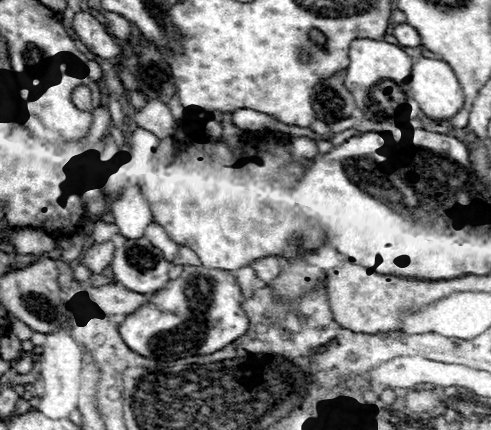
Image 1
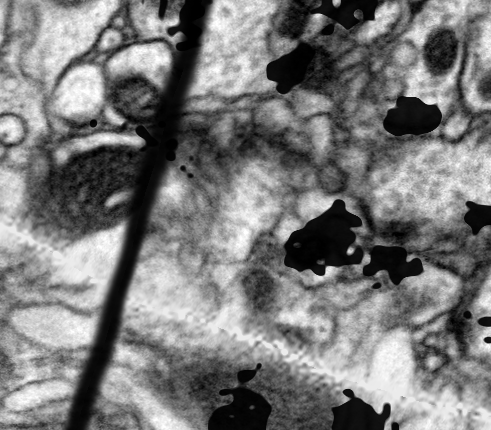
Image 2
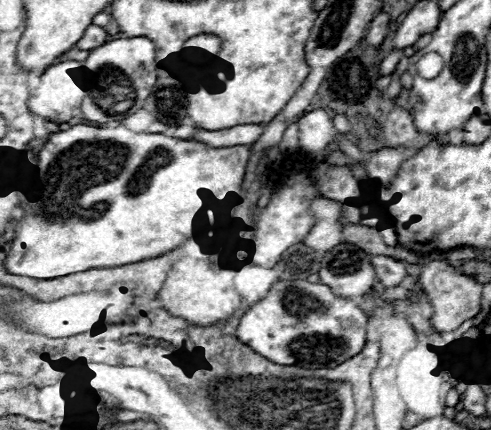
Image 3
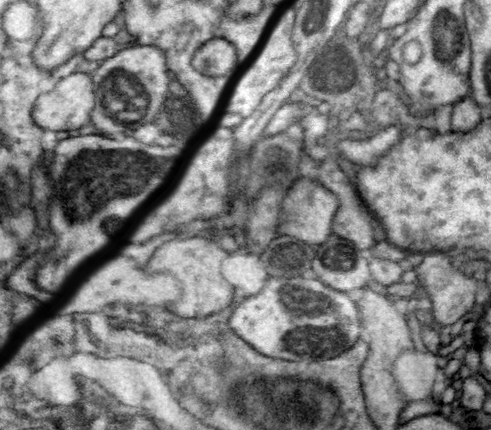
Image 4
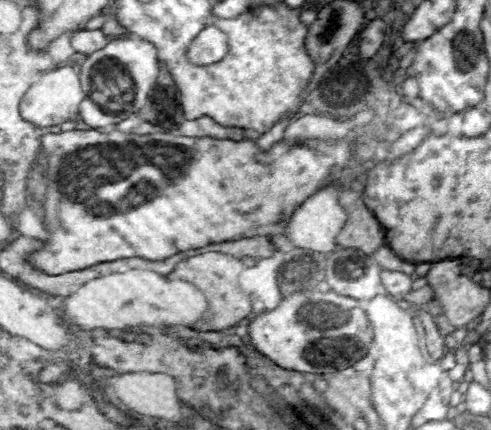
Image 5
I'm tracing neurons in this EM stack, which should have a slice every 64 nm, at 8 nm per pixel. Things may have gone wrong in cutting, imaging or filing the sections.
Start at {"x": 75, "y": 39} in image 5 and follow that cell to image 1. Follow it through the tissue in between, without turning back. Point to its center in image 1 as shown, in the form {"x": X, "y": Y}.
{"x": 403, "y": 35}

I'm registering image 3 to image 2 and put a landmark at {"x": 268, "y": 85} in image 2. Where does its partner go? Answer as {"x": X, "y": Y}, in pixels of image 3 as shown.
{"x": 308, "y": 97}

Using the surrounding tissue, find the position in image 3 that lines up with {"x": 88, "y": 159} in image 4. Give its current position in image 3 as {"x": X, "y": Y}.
{"x": 78, "y": 150}

